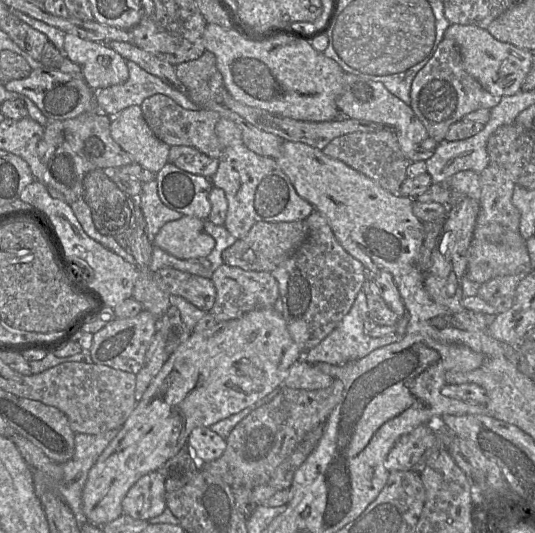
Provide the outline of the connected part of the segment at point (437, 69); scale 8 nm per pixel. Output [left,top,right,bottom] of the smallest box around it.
[409,38,501,143]

